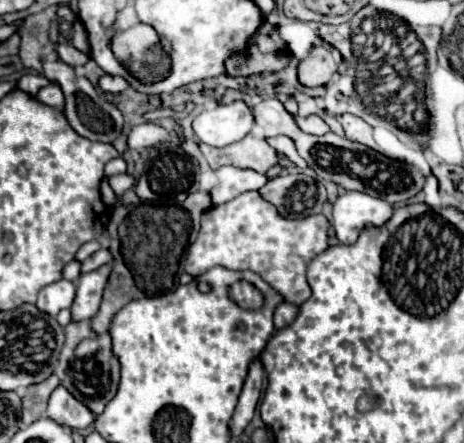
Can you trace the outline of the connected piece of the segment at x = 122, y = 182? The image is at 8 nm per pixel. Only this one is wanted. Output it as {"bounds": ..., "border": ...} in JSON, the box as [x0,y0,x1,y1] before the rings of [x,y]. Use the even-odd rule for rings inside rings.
{"bounds":[109,172,135,198],"border":[[[123,172],[123,174],[117,174],[117,176],[111,176],[109,178],[109,184],[111,184],[111,188],[113,188],[113,192],[121,198],[129,188],[133,188],[135,186],[135,178],[131,176],[131,174],[127,174],[127,172]]]}

